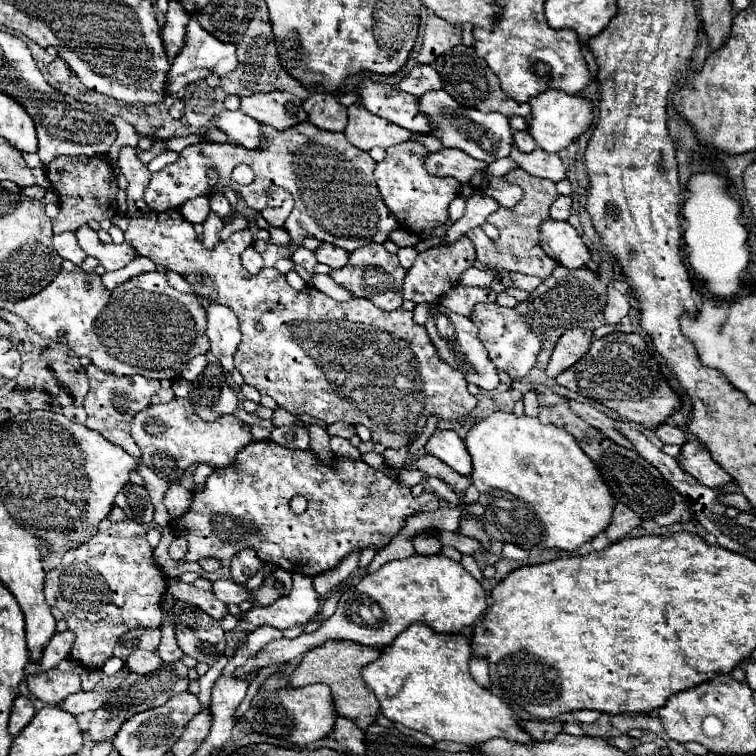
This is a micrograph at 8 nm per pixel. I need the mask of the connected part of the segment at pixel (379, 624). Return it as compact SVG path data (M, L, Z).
M441 554L437 556L409 556L405 560L393 560L381 566L375 574L365 576L355 592L345 592L339 598L335 614L325 620L317 632L301 634L299 638L275 640L249 658L243 668L235 670L235 678L249 678L253 672L265 666L275 666L291 660L301 660L301 656L321 646L327 640L351 640L365 646L383 648L391 644L399 632L415 622L429 626L439 634L459 634L463 628L473 626L487 612L487 594L481 584L459 564Z

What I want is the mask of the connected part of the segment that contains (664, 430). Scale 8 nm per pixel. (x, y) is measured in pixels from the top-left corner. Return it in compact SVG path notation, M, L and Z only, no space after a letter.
M661 424L655 434L659 436L659 440L663 444L685 444L687 442L687 434L681 430L681 428L675 428L675 426L669 426L669 424Z

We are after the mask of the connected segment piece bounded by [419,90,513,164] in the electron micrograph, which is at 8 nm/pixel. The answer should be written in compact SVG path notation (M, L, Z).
M445 90L427 92L427 96L419 98L419 104L423 112L427 112L427 118L431 120L431 124L435 124L435 136L443 142L445 148L459 148L469 156L483 160L487 164L509 156L513 148L513 130L509 126L509 120L503 114L497 114L497 112L483 114L479 110L465 108L457 104Z

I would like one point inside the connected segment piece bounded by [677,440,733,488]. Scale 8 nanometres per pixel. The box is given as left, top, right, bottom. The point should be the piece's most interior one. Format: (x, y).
(697, 461)

